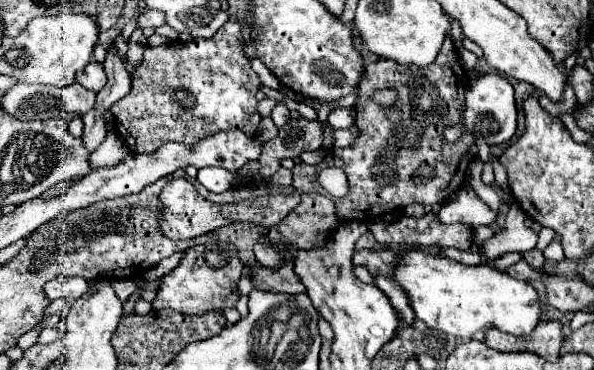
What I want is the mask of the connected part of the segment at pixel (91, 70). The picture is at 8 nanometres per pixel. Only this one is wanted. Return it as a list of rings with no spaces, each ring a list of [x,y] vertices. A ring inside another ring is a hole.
[[[90,62],[82,72],[78,72],[76,82],[80,82],[86,90],[92,90],[98,94],[106,86],[106,74],[102,70],[102,64]]]

